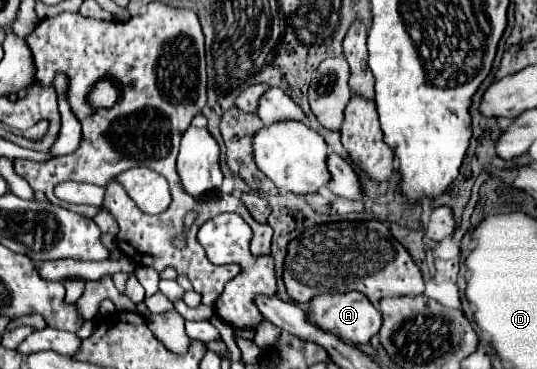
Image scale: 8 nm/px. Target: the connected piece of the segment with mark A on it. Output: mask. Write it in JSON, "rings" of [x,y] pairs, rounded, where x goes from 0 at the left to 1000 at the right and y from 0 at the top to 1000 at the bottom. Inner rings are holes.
{"rings":[[[646,791],[646,797],[616,797],[616,802],[587,802],[575,824],[572,856],[583,878],[598,883],[601,894],[613,894],[628,905],[631,916],[654,927],[654,932],[680,932],[687,927],[709,889],[713,856],[709,840],[698,835],[683,802],[672,802],[672,791]]]}

